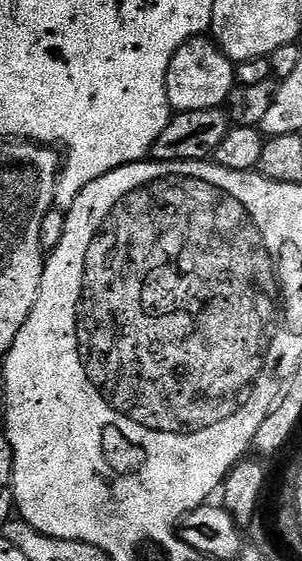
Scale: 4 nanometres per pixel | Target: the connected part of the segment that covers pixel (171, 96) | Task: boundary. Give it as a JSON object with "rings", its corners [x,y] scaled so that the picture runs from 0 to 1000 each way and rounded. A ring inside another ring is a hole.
{"rings":[[[692,64],[639,66],[632,73],[616,73],[583,91],[583,98],[570,98],[550,135],[550,168],[566,196],[599,205],[745,189],[755,169],[781,150],[775,119],[778,111],[735,96]]]}

